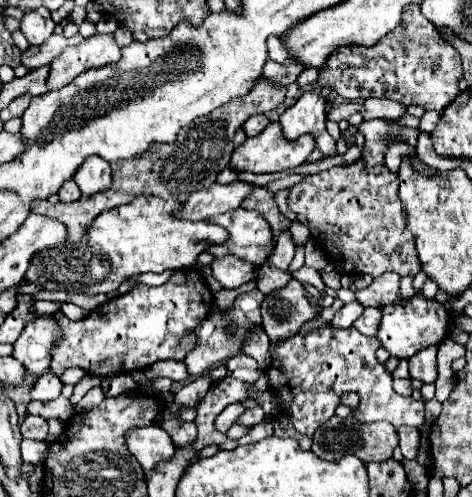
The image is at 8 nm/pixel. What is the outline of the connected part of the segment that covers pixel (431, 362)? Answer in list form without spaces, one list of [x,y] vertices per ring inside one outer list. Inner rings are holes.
[[[424,348],[422,352],[414,354],[408,362],[410,362],[410,378],[414,380],[422,380],[424,384],[432,384],[436,382],[438,376],[438,366],[436,366],[436,348]]]

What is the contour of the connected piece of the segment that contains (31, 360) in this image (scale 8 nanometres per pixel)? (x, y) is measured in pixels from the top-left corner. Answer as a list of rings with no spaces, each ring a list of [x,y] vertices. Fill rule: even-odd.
[[[46,318],[32,320],[14,342],[12,358],[16,358],[28,374],[44,374],[50,366],[50,344],[58,340],[58,324]]]

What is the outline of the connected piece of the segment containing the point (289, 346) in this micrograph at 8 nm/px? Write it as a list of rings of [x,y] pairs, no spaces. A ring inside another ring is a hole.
[[[354,326],[350,328],[322,328],[306,334],[282,340],[282,344],[272,344],[272,364],[268,366],[268,376],[272,390],[282,400],[282,410],[292,416],[292,424],[298,432],[312,436],[318,426],[334,416],[340,404],[340,394],[358,392],[360,406],[352,412],[358,422],[378,422],[386,420],[394,428],[414,426],[420,428],[424,422],[424,402],[416,402],[412,396],[400,396],[392,388],[392,374],[378,362],[376,350],[382,344],[376,336],[364,336]]]

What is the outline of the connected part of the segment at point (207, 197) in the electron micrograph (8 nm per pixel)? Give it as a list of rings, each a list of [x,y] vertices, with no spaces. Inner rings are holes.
[[[214,182],[210,188],[190,194],[182,210],[174,212],[174,216],[188,220],[208,220],[210,216],[236,210],[240,202],[248,196],[250,188],[252,186],[246,182],[234,182],[228,186]]]

